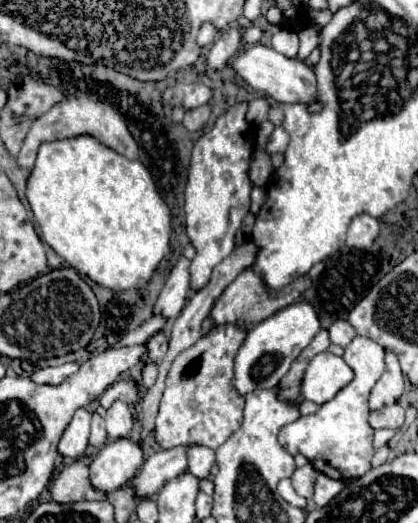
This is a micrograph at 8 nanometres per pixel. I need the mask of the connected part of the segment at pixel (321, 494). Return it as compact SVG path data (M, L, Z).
M318 475L316 483L314 483L314 497L312 501L316 503L316 507L324 507L332 497L336 497L342 491L344 483L342 481L334 481L326 475Z

